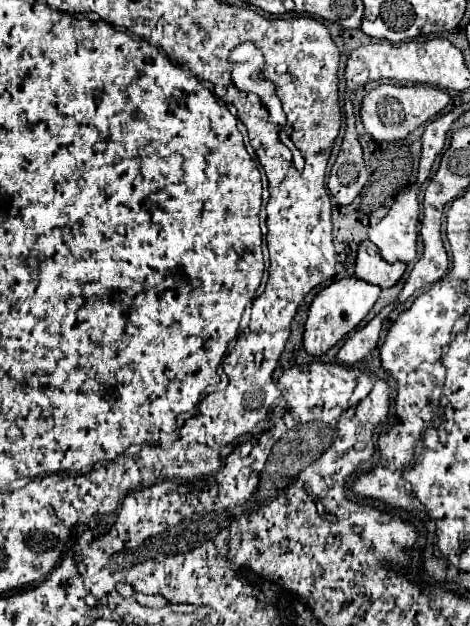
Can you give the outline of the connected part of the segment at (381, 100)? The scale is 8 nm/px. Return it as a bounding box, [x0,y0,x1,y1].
[360,84,450,142]

